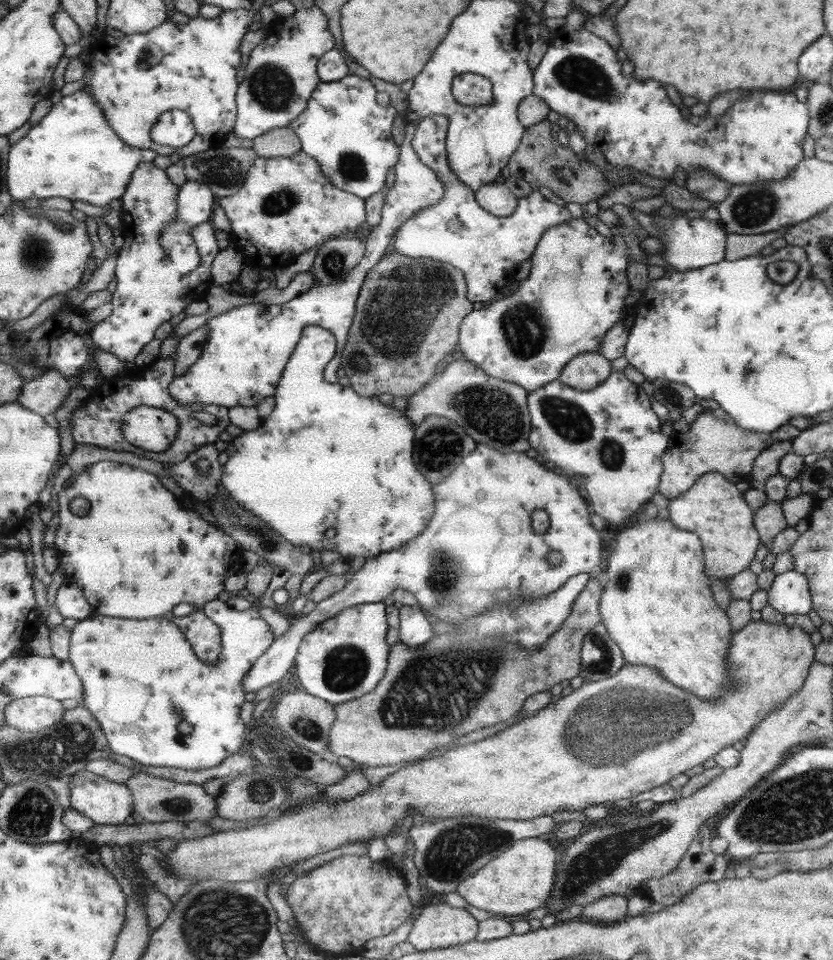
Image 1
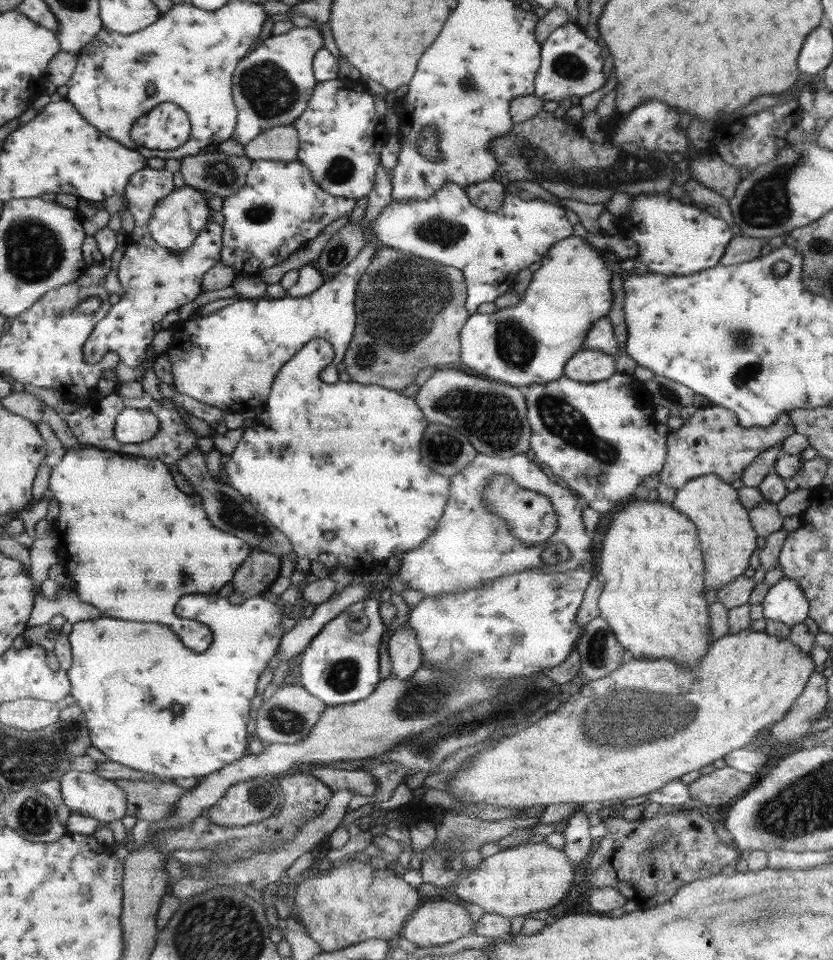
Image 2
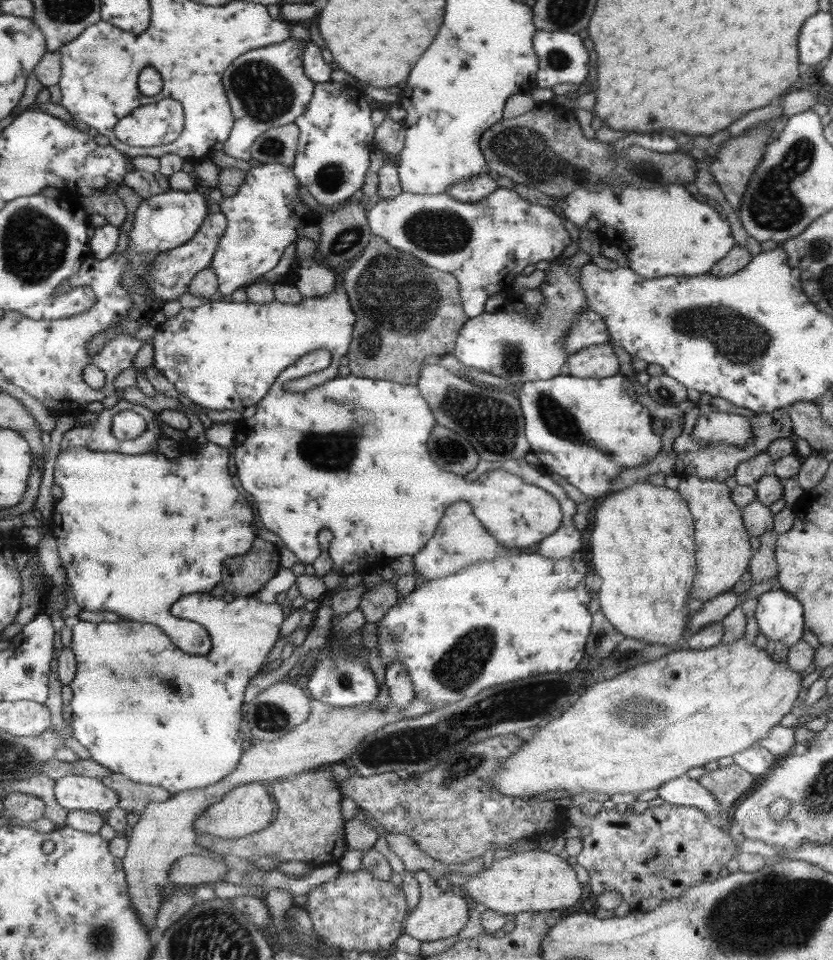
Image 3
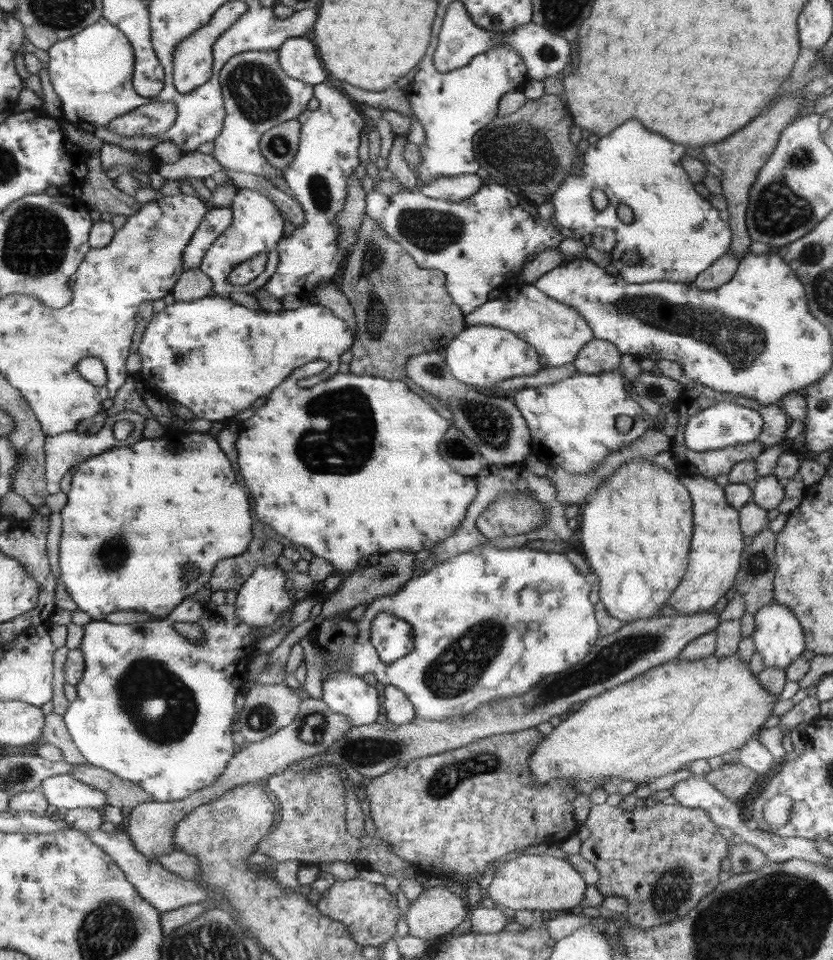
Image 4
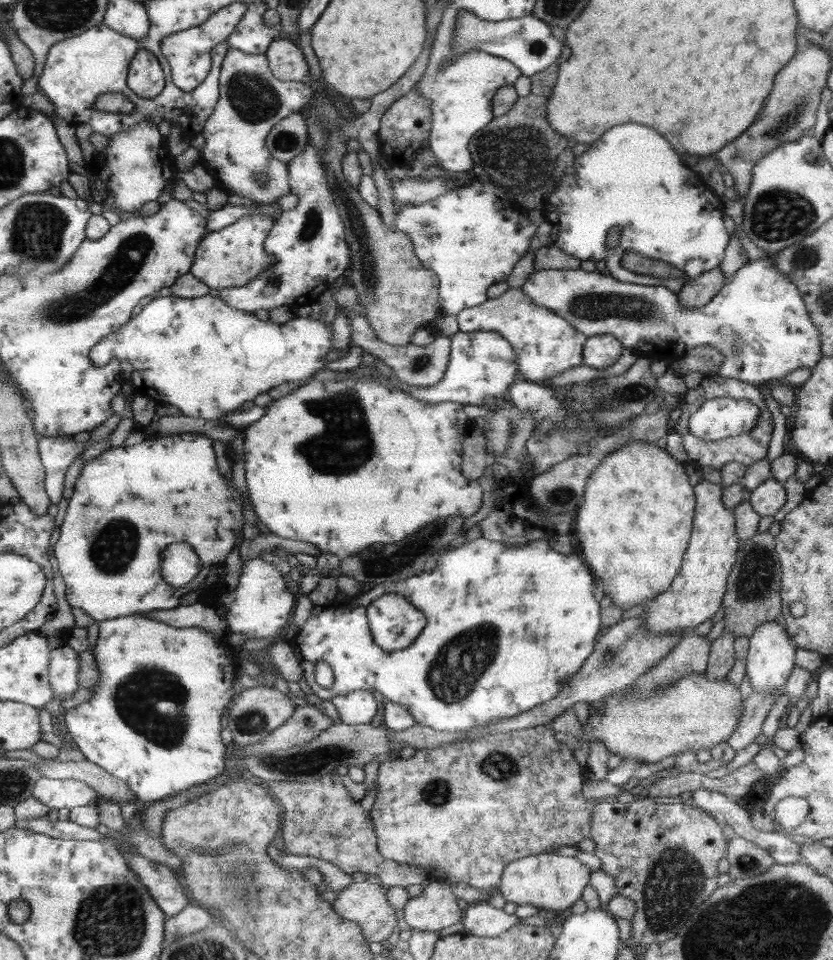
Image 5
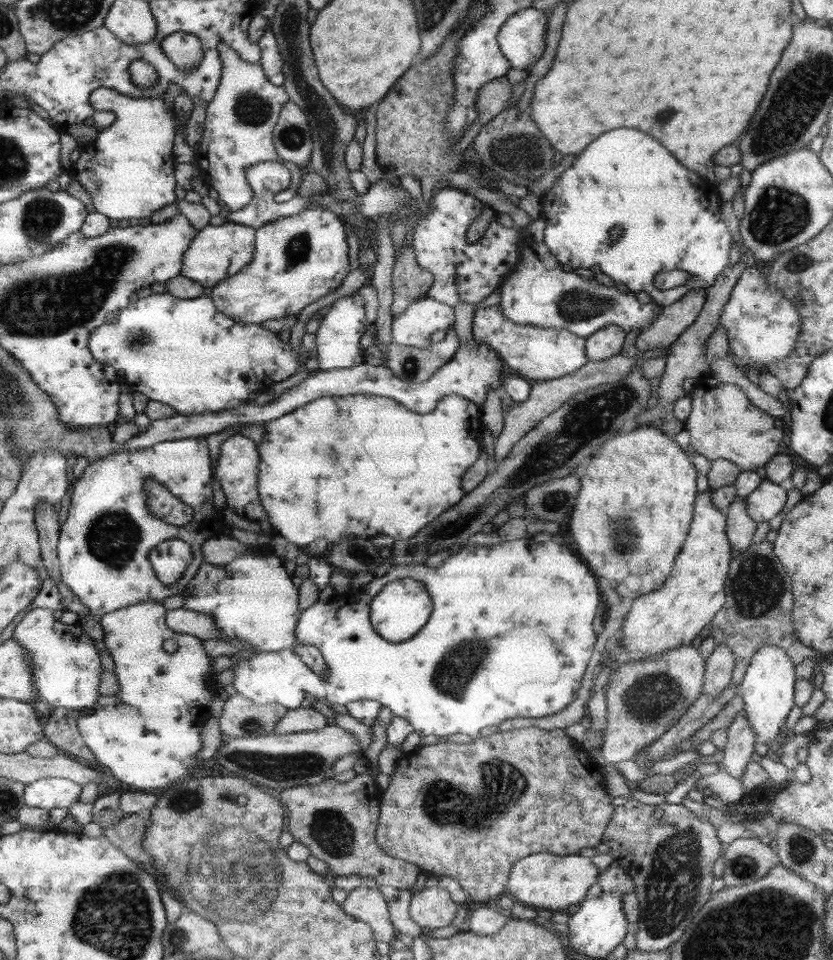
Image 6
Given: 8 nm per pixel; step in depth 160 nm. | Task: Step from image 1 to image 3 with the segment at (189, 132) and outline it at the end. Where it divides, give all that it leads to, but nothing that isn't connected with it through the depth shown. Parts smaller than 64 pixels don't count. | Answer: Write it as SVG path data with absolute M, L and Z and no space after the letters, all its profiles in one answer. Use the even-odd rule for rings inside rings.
M164 98L134 109L117 122L114 132L119 141L130 146L160 146L174 142L184 123L182 103Z

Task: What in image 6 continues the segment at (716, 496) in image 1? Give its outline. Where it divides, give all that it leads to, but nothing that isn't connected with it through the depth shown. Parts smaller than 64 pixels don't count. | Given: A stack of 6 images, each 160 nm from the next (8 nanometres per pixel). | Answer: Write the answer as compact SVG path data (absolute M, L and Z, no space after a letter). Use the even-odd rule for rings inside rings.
M711 490L698 492L694 503L694 515L689 533L676 557L672 572L664 586L634 598L621 629L623 637L620 644L625 648L626 655L630 654L631 661L659 657L667 650L680 645L691 644L700 635L706 624L711 624L715 614L725 603L725 580L729 571L733 550L726 534L726 518L711 499Z

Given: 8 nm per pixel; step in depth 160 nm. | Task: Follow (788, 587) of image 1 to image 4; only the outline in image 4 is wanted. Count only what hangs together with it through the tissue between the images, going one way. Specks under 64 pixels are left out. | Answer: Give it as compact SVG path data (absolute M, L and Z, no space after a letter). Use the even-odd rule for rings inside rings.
M770 603L761 606L754 614L755 629L751 634L756 652L762 655L765 667L785 669L797 656L806 649L804 633L800 621L782 603Z

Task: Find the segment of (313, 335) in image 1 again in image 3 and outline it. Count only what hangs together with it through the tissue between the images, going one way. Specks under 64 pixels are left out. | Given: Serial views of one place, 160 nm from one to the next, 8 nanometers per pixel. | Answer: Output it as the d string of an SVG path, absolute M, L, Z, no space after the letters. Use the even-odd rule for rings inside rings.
M320 349L298 357L294 364L282 370L266 396L257 402L256 413L237 424L236 450L231 452L233 473L238 476L241 490L252 496L262 524L282 538L299 562L312 564L320 556L316 534L322 528L328 528L334 534L329 557L336 572L341 568L345 576L361 572L360 568L368 564L383 564L399 556L413 556L434 536L444 510L456 501L469 502L480 524L505 547L526 546L534 550L541 540L554 534L560 526L563 515L556 498L511 472L502 469L484 472L470 482L462 475L440 470L426 450L427 440L437 422L416 384L403 386L349 375L328 380L305 392L284 389L288 381L319 372L330 365L331 352Z

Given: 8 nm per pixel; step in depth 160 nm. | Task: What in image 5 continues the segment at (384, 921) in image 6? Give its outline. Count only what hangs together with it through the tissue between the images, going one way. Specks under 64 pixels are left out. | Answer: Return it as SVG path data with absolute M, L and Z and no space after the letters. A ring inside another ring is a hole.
M376 880L353 882L337 894L331 904L342 918L359 924L364 938L368 942L387 943L392 930L397 926L395 908L390 906L386 898L386 888Z

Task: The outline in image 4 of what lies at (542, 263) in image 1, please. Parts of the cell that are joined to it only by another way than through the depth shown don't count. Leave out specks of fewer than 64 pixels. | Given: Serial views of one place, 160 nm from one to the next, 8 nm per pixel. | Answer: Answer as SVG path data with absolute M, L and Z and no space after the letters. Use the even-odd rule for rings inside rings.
M492 325L467 326L454 340L451 340L445 346L444 350L446 352L444 363L448 365L452 376L464 385L486 393L498 394L498 388L495 385L499 382L514 377L534 376L542 369L537 350L529 342L523 341L522 338L511 333L510 330Z

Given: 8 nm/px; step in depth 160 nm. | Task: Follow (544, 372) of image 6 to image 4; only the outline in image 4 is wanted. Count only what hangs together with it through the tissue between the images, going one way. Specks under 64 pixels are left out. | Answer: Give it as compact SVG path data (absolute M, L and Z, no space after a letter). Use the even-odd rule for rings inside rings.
M517 283L506 291L501 291L498 298L488 300L476 311L465 316L465 328L474 325L492 325L510 330L523 341L529 342L536 350L541 368L552 368L573 362L579 350L594 339L591 326L586 319L570 306L564 306L548 298L537 286Z

